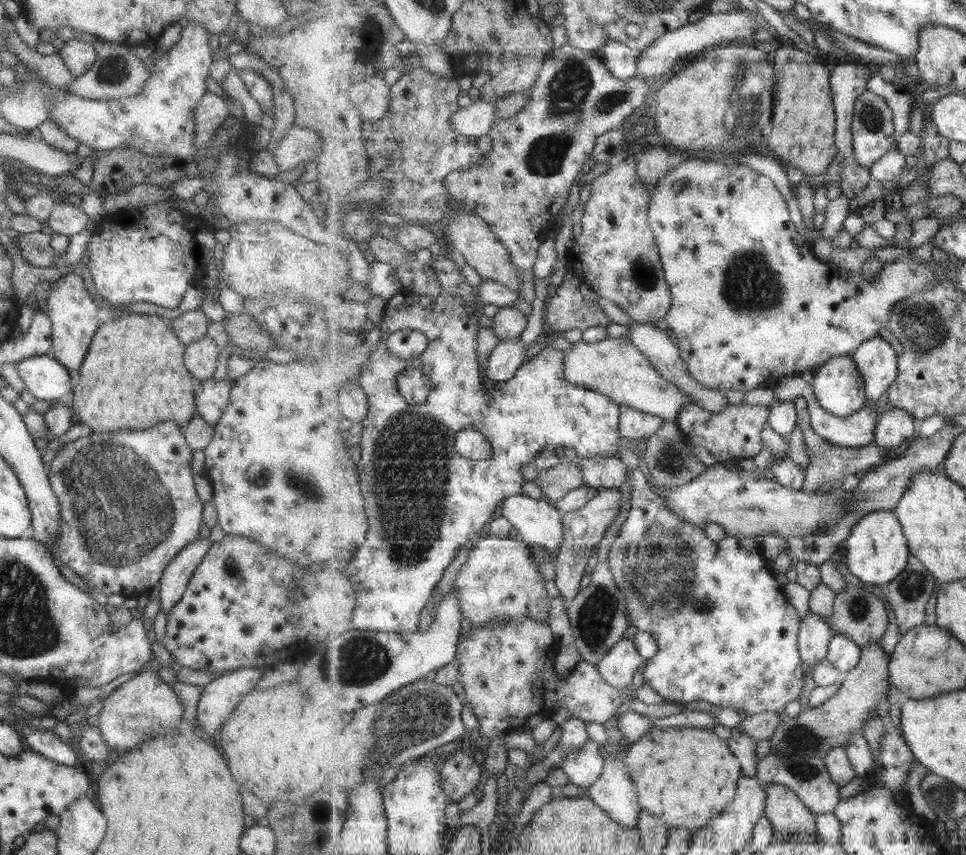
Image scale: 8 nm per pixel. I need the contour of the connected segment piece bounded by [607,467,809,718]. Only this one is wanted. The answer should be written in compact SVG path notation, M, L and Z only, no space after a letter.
M643 467L631 470L629 478L631 480L632 495L630 505L632 507L628 512L628 517L620 526L616 539L610 546L607 559L618 588L627 597L629 624L635 626L638 631L650 632L658 644L657 654L648 659L643 666L643 684L654 688L666 702L689 704L693 701L707 701L717 707L742 710L747 716L770 712L780 714L780 717L785 718L783 710L791 700L798 700L799 694L801 694L801 690L805 686L804 678L809 674L809 668L804 666L799 652L798 638L802 619L799 618L797 610L788 604L788 598L786 598L780 584L777 582L769 560L763 557L760 540L743 536L741 538L725 536L721 541L712 542L707 538L707 534L703 529L685 522L685 519L682 519L667 506L665 498L657 496L651 490L651 479Z

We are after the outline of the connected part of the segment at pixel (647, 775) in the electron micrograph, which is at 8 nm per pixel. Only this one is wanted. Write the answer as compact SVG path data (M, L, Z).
M678 726L668 729L653 727L627 750L624 759L628 766L628 775L637 785L638 799L642 808L662 818L669 828L687 827L692 834L716 819L734 801L739 779L743 777L741 764L729 750L729 744L721 740L712 729L699 727Z

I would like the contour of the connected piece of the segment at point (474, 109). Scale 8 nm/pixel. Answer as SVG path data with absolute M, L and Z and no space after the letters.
M482 98L469 106L461 107L457 113L450 116L450 119L457 133L467 137L489 135L498 121L494 103L484 101Z

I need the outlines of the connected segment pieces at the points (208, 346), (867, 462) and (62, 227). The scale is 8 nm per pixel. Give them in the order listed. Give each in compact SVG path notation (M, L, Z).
M206 334L186 345L182 356L183 366L194 382L212 378L218 352L218 346Z
M797 396L791 401L795 404L798 412L798 427L803 432L805 446L807 447L807 451L810 451L810 454L813 456L813 458L810 458L808 468L805 471L806 482L805 487L803 487L805 492L815 494L815 492L821 492L830 487L838 486L847 475L861 477L896 455L895 451L889 448L881 448L874 442L867 446L855 448L831 445L829 441L826 441L822 436L819 436L815 430L813 430L811 422L809 421L807 400L802 396Z
M63 201L53 207L44 227L52 234L65 234L70 237L85 230L87 218L87 215L79 207Z

